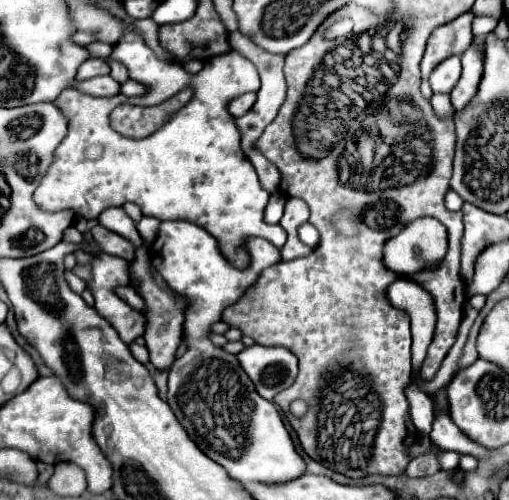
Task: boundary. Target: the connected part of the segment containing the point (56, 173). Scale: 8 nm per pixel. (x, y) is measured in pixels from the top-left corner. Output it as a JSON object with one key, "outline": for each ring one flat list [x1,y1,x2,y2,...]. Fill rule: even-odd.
{"outline":[[127,32,115,46,113,46,113,60,123,62,129,70,129,78,143,82,147,86,147,94,141,98,129,98,123,94,111,96,111,98,93,98,89,94,77,92,77,90,63,90,57,100,53,102,61,114,67,118,69,134,61,140,61,144,55,148,53,154,53,166,49,166,45,178,41,180,39,188,35,190,35,202,47,210,47,212,59,212,59,210,73,210,75,214,91,220,97,218,103,210,111,206,123,206,125,202,135,202,145,216,155,216,159,220,189,220,205,228,209,234,221,242,221,252,233,264,235,268,247,268,249,266,249,254,245,250,245,244,249,238,265,238,273,242,277,248,283,248,287,242,287,232,281,226,269,226,263,220,263,210,267,206,269,194,259,186,257,174,253,164,249,164,247,156,241,152,241,132,235,124,235,116,227,110,229,102,245,92,257,92,259,90,259,74,251,60,241,56,239,52,231,50,229,54,215,56,207,60,201,72,189,74,183,70,181,64,169,64,159,60,151,48,141,40,141,36],[183,88,193,88,193,98,153,136,133,140,125,138,119,132,115,132,109,126,109,114,119,104,135,104,135,106,155,106,165,102,167,98,175,96]]}

